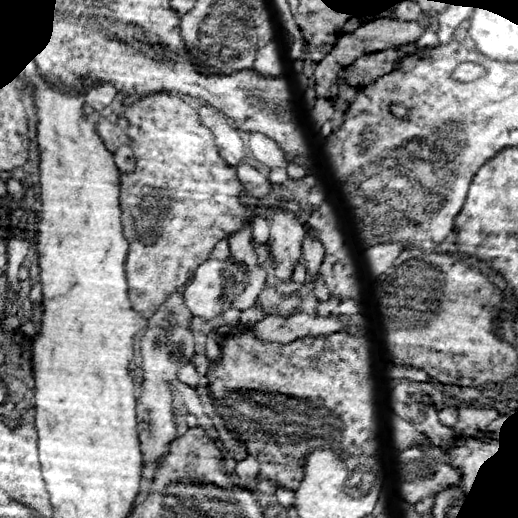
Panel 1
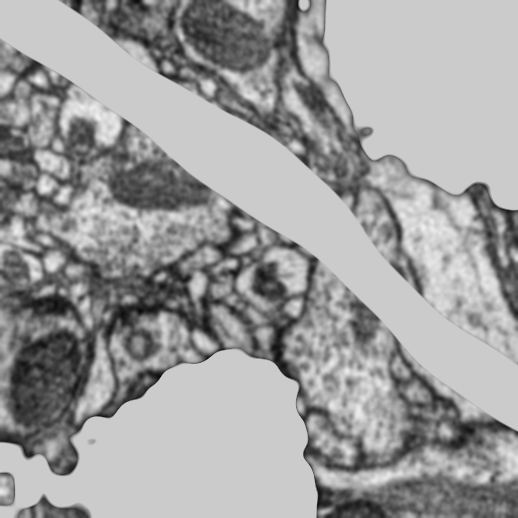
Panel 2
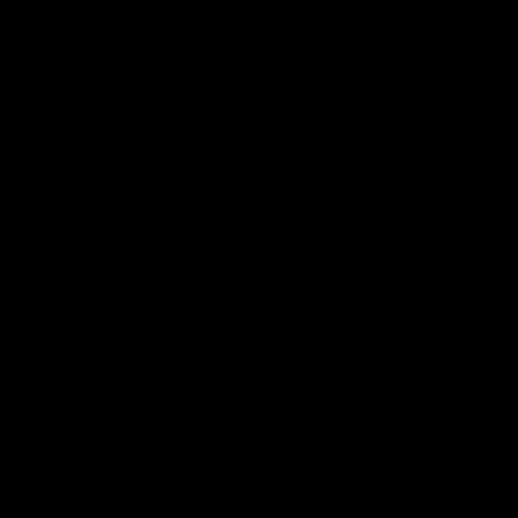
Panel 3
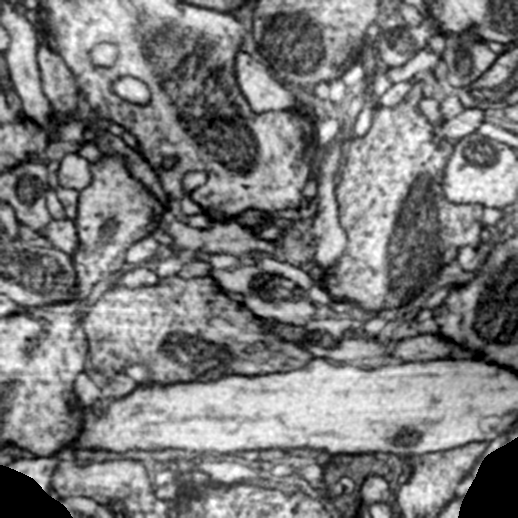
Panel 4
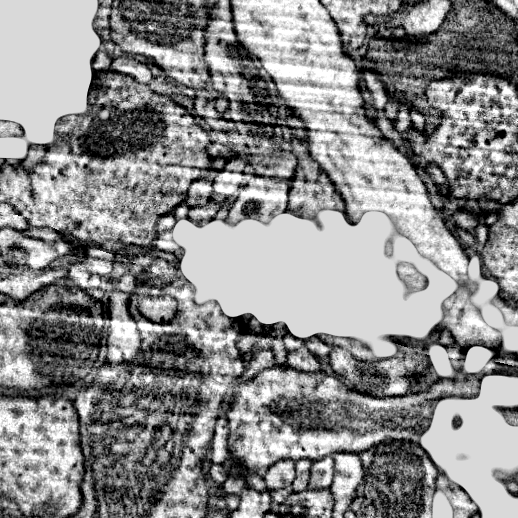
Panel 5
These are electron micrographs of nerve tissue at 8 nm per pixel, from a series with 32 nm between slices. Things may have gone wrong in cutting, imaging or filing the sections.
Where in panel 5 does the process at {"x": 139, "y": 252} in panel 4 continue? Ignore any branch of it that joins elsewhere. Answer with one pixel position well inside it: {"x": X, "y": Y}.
{"x": 304, "y": 360}

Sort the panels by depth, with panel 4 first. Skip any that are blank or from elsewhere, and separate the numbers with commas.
4, 1, 2, 5

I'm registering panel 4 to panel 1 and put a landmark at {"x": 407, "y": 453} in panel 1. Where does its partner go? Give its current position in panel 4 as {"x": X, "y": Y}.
{"x": 446, "y": 59}

